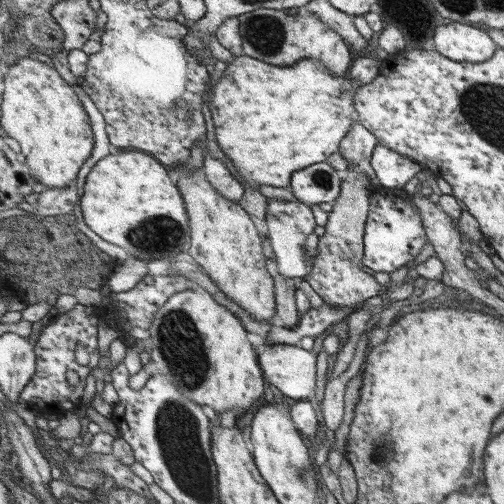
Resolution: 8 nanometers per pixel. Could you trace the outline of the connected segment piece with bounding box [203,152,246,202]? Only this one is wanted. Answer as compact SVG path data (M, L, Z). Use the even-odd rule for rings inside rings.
M214 152L204 155L203 169L208 173L208 180L215 184L216 190L229 199L242 202L246 196L244 184L232 175L232 170L228 170L228 164L218 160Z

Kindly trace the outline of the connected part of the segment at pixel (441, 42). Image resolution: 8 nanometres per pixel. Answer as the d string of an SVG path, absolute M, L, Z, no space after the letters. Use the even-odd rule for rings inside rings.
M452 22L438 26L434 34L436 51L450 60L479 63L492 59L496 54L496 44L490 36L478 28Z

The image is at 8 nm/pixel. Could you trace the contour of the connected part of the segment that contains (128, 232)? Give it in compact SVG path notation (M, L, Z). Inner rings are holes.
M117 150L100 161L88 177L81 202L87 224L103 239L128 248L144 261L174 261L180 252L190 253L191 214L180 185L170 178L169 169L158 158L140 150Z

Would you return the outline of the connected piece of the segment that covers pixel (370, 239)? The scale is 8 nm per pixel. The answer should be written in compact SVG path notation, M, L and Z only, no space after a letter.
M372 188L364 233L364 259L370 272L394 272L414 261L429 242L414 196L406 188Z

